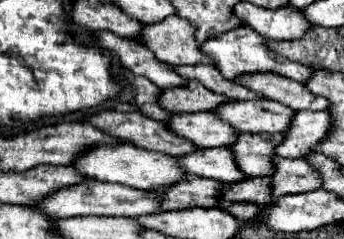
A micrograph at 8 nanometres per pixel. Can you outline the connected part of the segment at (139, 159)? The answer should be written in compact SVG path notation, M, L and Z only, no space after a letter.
M120 144L120 146L96 146L88 152L84 152L74 166L88 178L100 180L100 182L116 182L140 190L150 190L150 188L166 188L170 184L178 184L186 180L186 170L174 156L166 156L162 152L152 152L144 150L138 146L130 144Z

